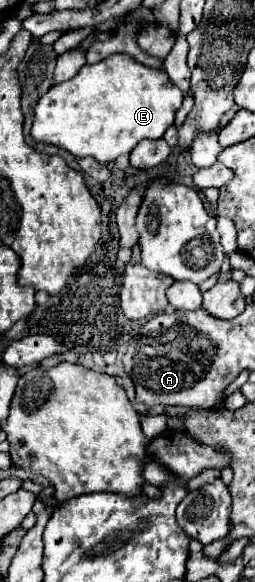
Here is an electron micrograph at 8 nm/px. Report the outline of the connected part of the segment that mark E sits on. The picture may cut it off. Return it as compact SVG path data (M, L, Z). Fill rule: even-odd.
M109 55L95 65L83 65L81 71L67 83L53 85L37 103L31 135L35 141L65 147L75 157L95 157L107 165L119 155L129 155L143 139L161 139L167 127L173 125L175 113L181 107L183 93L165 75L163 69L151 69L141 65L129 55Z

